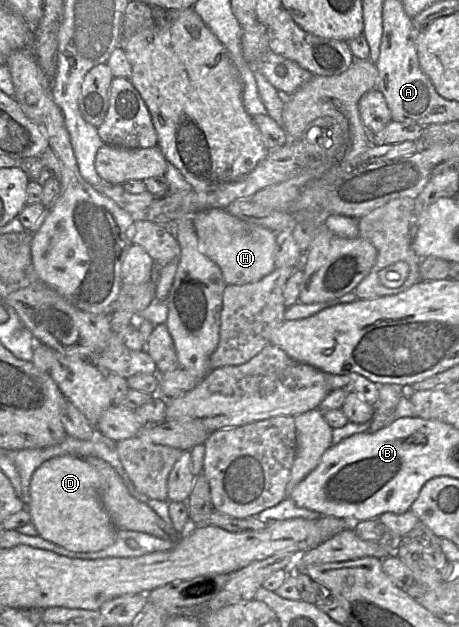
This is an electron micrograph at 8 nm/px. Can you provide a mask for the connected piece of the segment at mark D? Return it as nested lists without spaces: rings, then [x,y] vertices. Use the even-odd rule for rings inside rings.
[[[56,456],[36,469],[27,510],[40,537],[70,551],[96,552],[116,540],[117,528],[100,497],[99,473],[83,457]]]

